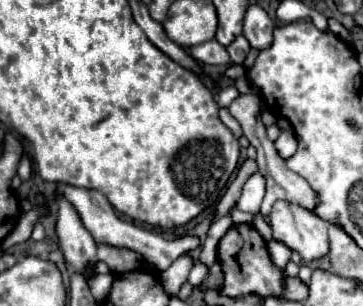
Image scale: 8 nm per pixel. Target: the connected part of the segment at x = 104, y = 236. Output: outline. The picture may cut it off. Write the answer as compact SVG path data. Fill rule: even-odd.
M61 184L55 190L55 194L67 198L75 206L75 210L79 212L85 228L93 234L93 238L97 240L97 244L107 244L107 246L115 246L115 248L129 248L129 250L141 254L159 272L165 272L175 262L175 258L179 258L181 254L187 254L187 252L191 252L193 248L199 246L199 238L195 238L195 236L189 236L189 238L181 238L181 240L173 240L171 242L171 240L161 238L157 232L151 232L151 230L145 230L145 228L137 226L135 222L121 220L115 214L115 210L109 204L109 200L101 192L97 192L97 190L87 190L87 188L77 188L77 186Z

